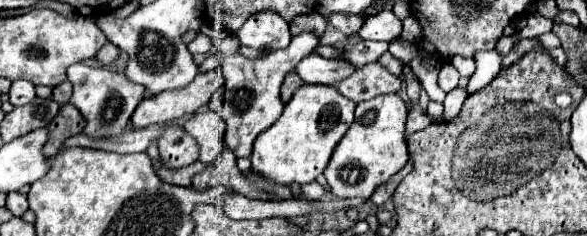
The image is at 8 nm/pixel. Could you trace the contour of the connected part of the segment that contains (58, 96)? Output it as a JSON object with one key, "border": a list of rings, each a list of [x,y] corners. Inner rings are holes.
{"border":[[[63,81],[61,85],[57,85],[57,87],[53,89],[53,95],[51,95],[51,97],[63,105],[63,103],[69,101],[69,97],[71,97],[71,89],[73,89],[73,85],[71,85],[69,81]]]}

